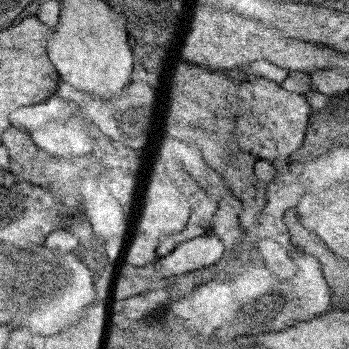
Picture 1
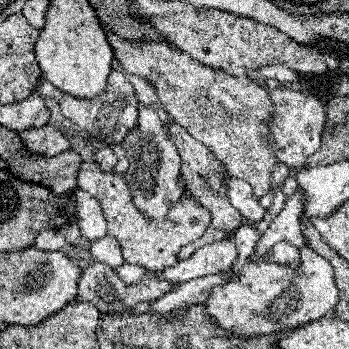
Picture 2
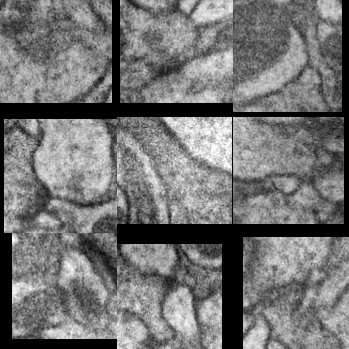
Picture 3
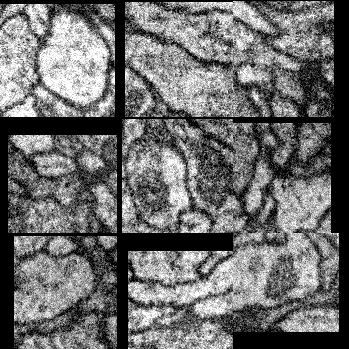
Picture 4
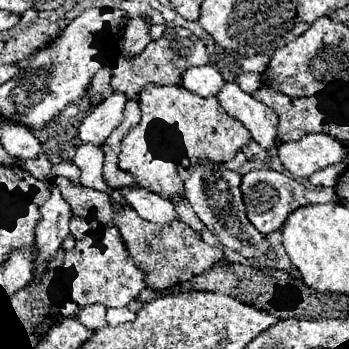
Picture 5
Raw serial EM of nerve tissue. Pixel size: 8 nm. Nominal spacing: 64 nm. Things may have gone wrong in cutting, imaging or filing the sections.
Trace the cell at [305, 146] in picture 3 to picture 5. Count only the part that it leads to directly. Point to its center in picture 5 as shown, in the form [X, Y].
[193, 325]

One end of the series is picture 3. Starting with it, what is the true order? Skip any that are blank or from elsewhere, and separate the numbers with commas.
3, 5, 1, 2, 4

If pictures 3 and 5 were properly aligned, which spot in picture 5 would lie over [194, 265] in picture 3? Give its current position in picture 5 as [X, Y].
[267, 167]

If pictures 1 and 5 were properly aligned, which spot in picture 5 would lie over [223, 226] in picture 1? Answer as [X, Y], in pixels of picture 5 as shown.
[89, 157]

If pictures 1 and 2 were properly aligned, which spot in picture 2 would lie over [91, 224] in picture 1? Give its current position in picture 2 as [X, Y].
[76, 221]

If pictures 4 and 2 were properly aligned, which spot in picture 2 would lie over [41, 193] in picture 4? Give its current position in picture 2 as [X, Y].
[34, 174]

